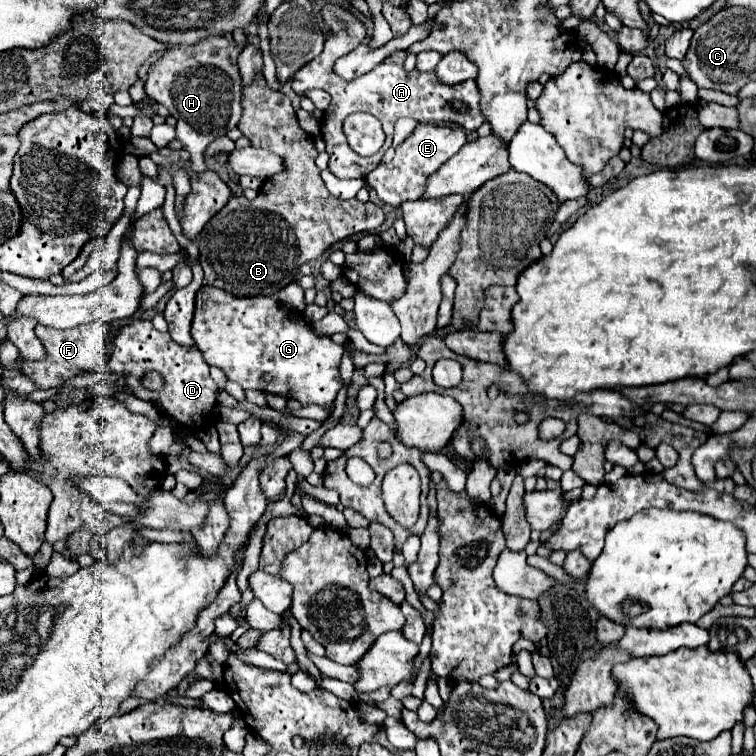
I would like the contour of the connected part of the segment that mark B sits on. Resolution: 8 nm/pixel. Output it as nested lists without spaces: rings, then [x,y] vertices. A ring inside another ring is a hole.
[[[258,76],[252,86],[242,90],[242,118],[238,128],[252,146],[282,156],[286,168],[268,178],[260,188],[262,194],[254,200],[232,196],[204,226],[200,232],[204,284],[214,284],[236,296],[274,296],[296,278],[296,270],[304,262],[322,256],[328,246],[360,232],[372,232],[384,224],[386,214],[374,202],[328,196],[320,170],[314,164],[318,150],[312,136],[300,128],[290,98],[280,90],[272,90],[264,76]]]

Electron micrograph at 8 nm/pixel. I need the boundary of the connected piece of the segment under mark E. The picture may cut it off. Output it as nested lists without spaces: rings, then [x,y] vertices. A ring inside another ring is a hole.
[[[418,124],[416,130],[406,138],[402,146],[396,148],[396,156],[390,164],[378,164],[368,176],[366,182],[370,188],[376,190],[382,202],[400,208],[406,200],[418,200],[424,192],[426,176],[436,172],[448,158],[452,158],[462,146],[466,144],[466,134],[462,128],[448,128],[448,126],[432,126],[432,124]]]

